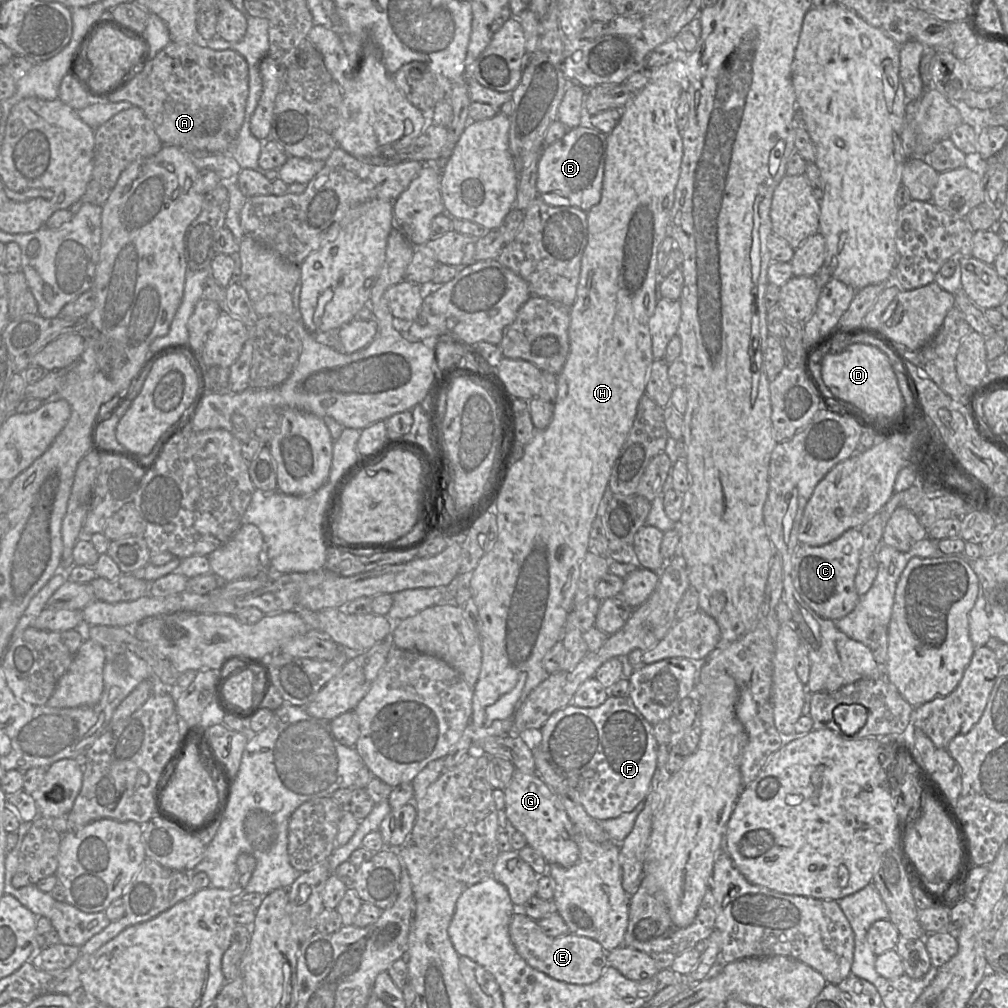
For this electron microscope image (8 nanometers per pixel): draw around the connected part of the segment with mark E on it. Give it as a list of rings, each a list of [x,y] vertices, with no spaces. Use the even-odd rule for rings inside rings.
[[[520,910],[513,913],[508,930],[518,955],[530,967],[557,981],[576,985],[591,984],[599,979],[607,966],[606,952],[595,940],[569,932],[559,937],[547,936],[535,920]]]

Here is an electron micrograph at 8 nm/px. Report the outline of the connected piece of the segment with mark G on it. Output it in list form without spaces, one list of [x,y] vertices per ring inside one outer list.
[[[515,770],[510,783],[504,789],[505,813],[511,824],[521,832],[527,845],[536,850],[548,864],[570,867],[579,858],[574,841],[574,829],[564,805],[553,790],[536,773]]]

